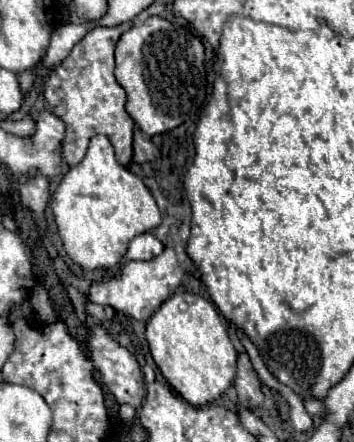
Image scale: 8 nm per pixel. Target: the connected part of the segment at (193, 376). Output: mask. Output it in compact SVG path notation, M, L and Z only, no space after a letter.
M178 292L170 296L148 320L146 340L162 376L194 406L204 406L222 396L236 376L238 352L228 338L216 306L198 294Z

